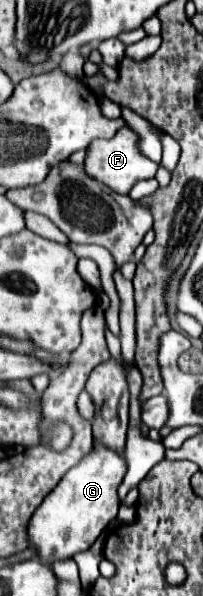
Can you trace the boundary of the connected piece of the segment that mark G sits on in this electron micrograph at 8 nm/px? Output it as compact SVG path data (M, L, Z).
M95 444L91 454L87 454L75 468L71 468L33 512L27 526L27 540L29 548L35 552L35 558L45 566L53 566L55 562L73 558L77 552L91 548L107 524L117 516L117 486L121 484L123 474L123 456Z

